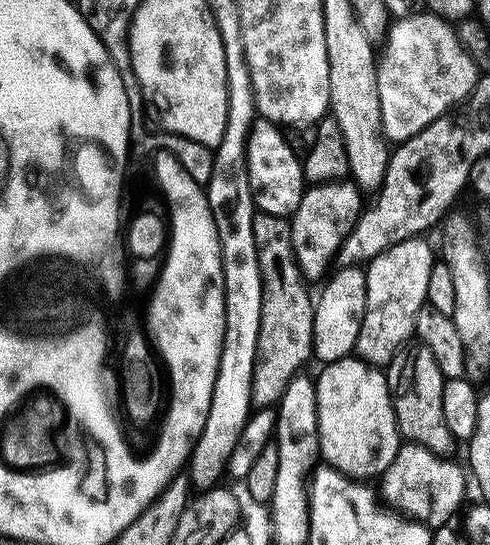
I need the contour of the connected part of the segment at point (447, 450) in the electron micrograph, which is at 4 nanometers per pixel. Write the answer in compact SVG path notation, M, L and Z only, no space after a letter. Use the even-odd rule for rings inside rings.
M418 343L408 344L395 354L385 372L400 438L412 445L425 447L437 457L450 458L457 442L449 427L445 427L445 411L441 407L445 378L441 367L437 367L437 359L433 359L433 351Z

